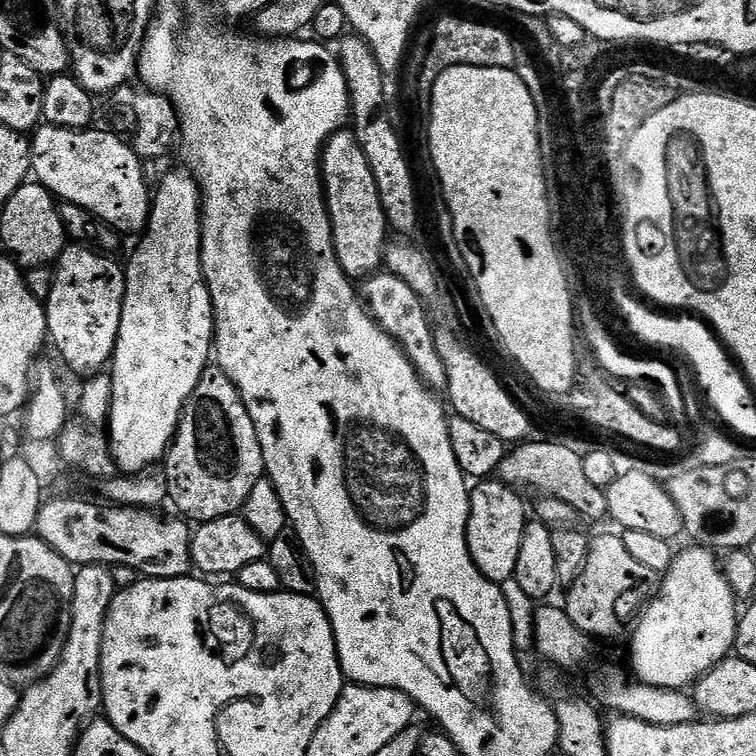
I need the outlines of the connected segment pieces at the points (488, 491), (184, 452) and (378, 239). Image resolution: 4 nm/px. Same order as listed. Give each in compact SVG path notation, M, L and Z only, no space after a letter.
M496 478L475 483L469 491L467 544L471 558L486 579L503 584L513 579L522 534L528 521L523 500L509 485Z
M219 366L205 368L198 386L194 386L194 394L180 415L180 428L162 461L162 471L168 483L167 499L188 522L237 515L250 489L265 479L258 430L254 430L235 382Z
M341 130L328 137L322 149L322 183L332 223L336 261L349 278L373 275L381 267L390 229L370 162L366 162L366 154L362 154L362 146L358 146L351 131Z

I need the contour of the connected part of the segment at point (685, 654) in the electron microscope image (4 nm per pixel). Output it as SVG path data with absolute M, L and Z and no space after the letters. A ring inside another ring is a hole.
M703 546L691 547L673 555L658 593L643 605L631 629L631 669L637 679L659 688L684 690L695 685L711 668L729 659L736 647L738 598L726 582L717 553Z

